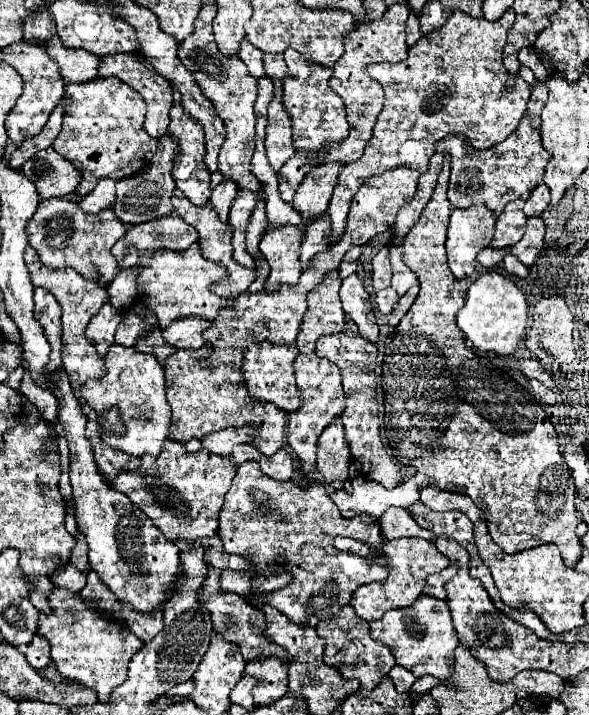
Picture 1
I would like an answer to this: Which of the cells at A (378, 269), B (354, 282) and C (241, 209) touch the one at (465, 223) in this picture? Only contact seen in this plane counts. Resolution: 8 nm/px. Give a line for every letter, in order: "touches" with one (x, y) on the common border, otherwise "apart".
A: apart
B: apart
C: apart

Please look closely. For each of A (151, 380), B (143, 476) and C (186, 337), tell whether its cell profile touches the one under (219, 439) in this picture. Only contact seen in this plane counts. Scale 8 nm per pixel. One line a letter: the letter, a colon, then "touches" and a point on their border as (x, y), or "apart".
A: apart
B: touches (215, 453)
C: apart

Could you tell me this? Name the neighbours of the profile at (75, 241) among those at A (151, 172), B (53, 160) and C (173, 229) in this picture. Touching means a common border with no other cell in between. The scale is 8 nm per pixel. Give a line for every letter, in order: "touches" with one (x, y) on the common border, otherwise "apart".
A: touches (117, 217)
B: touches (51, 198)
C: touches (116, 243)

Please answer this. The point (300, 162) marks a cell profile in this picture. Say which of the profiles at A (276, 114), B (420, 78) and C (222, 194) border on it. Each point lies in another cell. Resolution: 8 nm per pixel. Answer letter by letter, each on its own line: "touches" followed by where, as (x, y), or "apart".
A: touches (287, 161)
B: apart
C: apart

